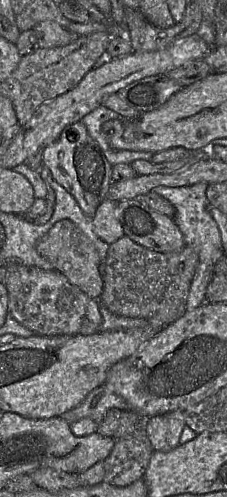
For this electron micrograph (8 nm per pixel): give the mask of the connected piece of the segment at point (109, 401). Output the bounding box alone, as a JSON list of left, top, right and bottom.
[60,385,130,424]

